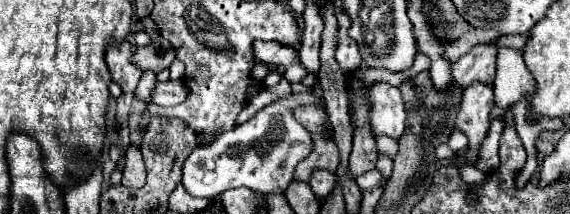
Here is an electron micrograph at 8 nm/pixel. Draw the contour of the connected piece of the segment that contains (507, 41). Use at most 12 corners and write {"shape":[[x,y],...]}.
{"shape":[[530,33],[505,35],[495,45],[522,49]]}

